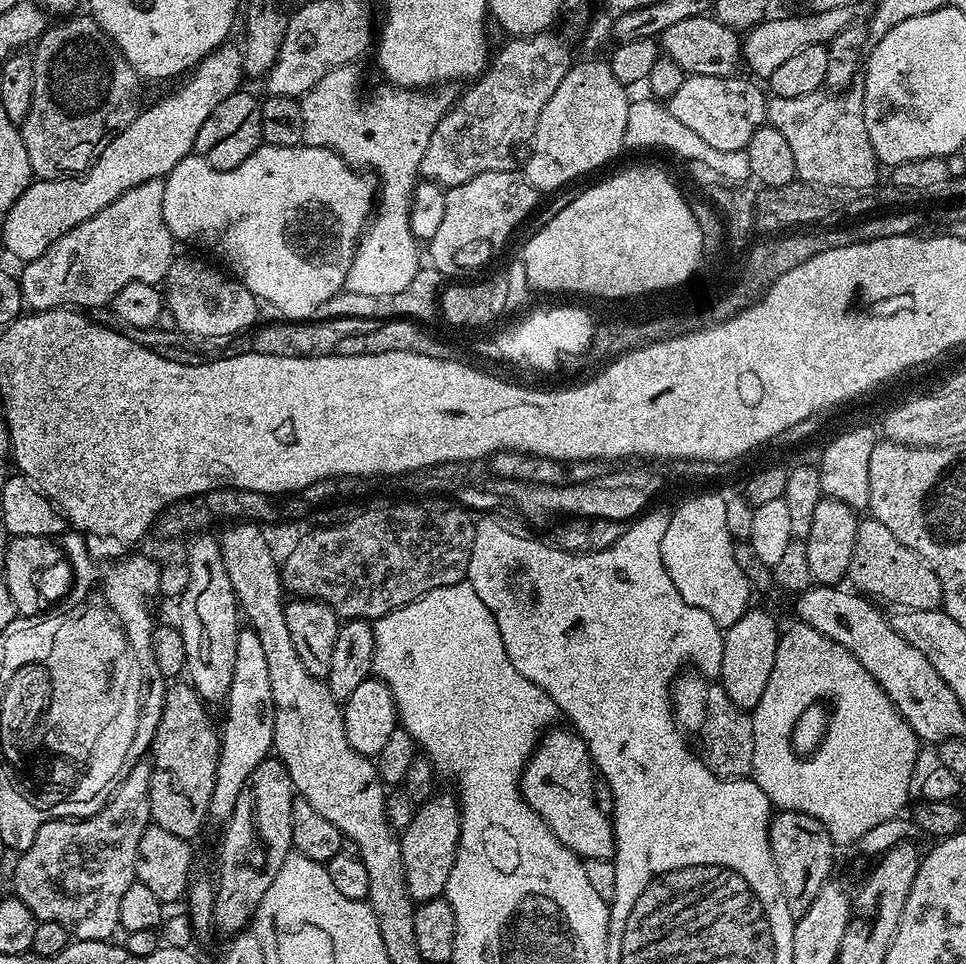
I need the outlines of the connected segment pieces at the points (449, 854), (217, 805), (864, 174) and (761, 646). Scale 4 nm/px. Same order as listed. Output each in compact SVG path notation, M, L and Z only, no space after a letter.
M433 795L412 813L410 826L400 833L402 866L406 870L406 886L413 901L423 902L444 896L444 887L454 866L456 848L460 845L460 805L457 797Z
M251 630L237 631L236 637L238 638L238 650L234 654L234 678L230 682L230 690L228 691L228 699L226 701L226 707L228 707L228 713L224 716L224 728L222 724L222 735L220 737L220 757L218 758L218 770L216 771L216 777L214 778L214 794L212 795L212 801L210 802L210 810L208 811L209 817L213 821L220 820L219 822L226 822L232 817L232 811L234 810L234 802L238 802L238 794L242 794L242 786L246 786L246 778L250 778L250 774L262 761L269 759L270 753L273 751L272 735L274 734L274 702L272 701L272 695L270 694L270 673L266 667L266 657L262 650L262 641L258 639L258 634Z
M857 74L851 86L842 93L821 90L801 97L782 98L771 95L768 99L765 121L785 135L793 151L796 175L811 184L824 186L848 186L856 189L873 189L878 183L880 163L869 142L865 122L865 82Z
M756 606L749 607L748 611L734 622L724 632L722 646L722 666L718 683L726 690L730 702L734 706L751 710L758 706L762 694L766 691L766 682L770 682L770 670L774 670L774 654L778 650L781 633L776 632L776 620L768 612Z

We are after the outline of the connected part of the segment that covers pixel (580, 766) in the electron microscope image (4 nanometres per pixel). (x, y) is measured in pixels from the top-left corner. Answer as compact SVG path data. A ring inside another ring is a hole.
M549 730L540 737L535 752L528 757L528 763L524 765L520 778L520 791L530 807L547 822L548 829L577 856L584 860L594 858L612 860L616 854L616 836L612 832L609 813L603 812L596 804L594 765L592 755L588 752L588 744L575 731L556 731Z

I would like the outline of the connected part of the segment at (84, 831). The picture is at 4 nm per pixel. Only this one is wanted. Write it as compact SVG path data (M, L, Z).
M148 762L134 764L115 785L116 793L109 798L105 808L97 807L91 816L83 818L47 820L36 831L32 845L19 853L20 861L12 872L12 884L16 887L15 899L23 902L37 921L58 922L77 940L112 940L120 928L118 909L122 907L122 894L126 894L126 890L137 883L138 842L142 842L142 834L150 826L148 784L152 781L152 765Z

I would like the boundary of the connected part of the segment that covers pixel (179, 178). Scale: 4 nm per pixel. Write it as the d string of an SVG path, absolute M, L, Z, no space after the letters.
M261 143L260 147L254 150L254 154L250 154L246 162L234 166L234 170L214 170L201 156L193 154L182 158L182 162L178 162L178 166L174 166L174 170L169 172L164 180L162 214L166 218L166 226L177 241L197 240L198 243L205 244L218 259L225 260L229 264L227 267L231 275L244 284L246 290L253 292L257 301L265 305L273 304L280 311L277 313L281 317L290 320L311 320L320 312L322 302L326 302L344 288L344 280L352 265L352 255L355 254L356 245L374 211L374 184L367 178L369 179L363 171L347 164L334 150L322 146L310 146L306 143L298 146L274 146Z

